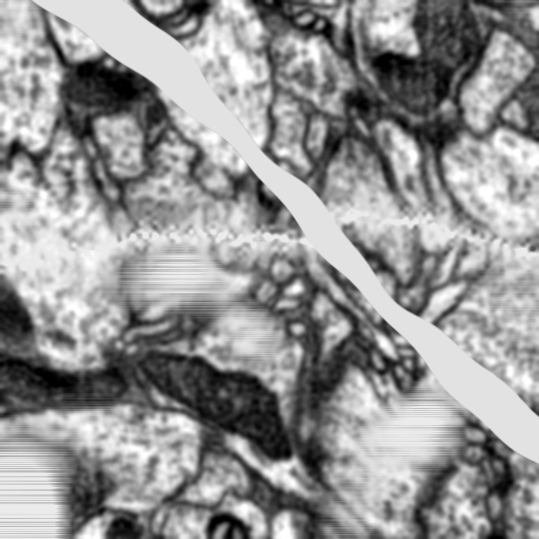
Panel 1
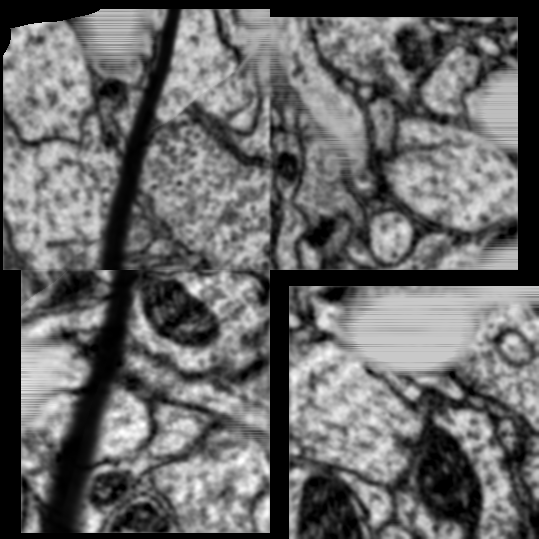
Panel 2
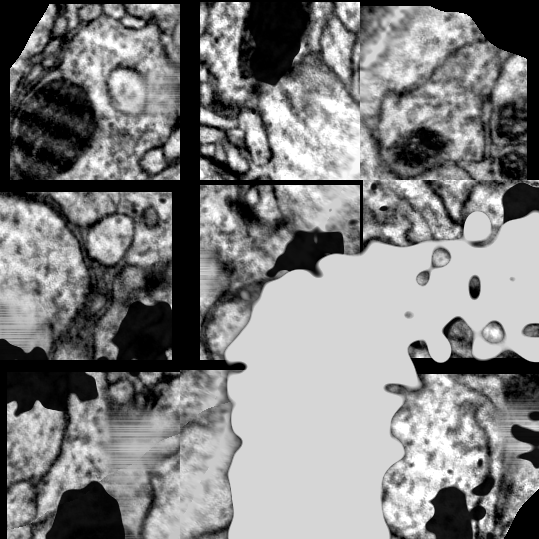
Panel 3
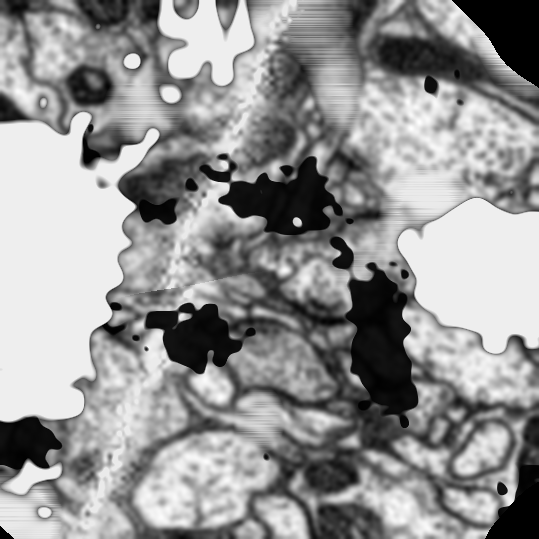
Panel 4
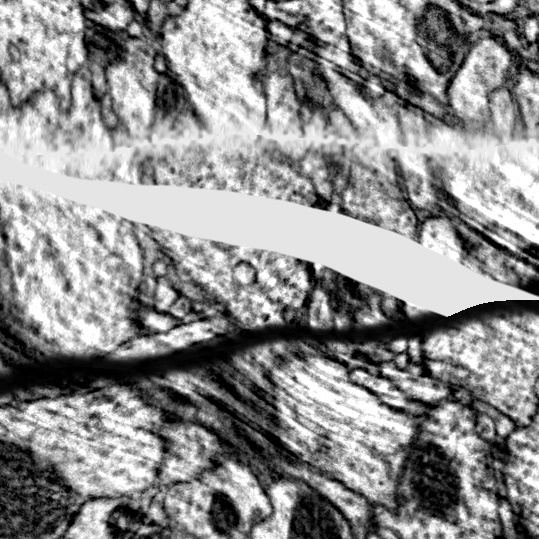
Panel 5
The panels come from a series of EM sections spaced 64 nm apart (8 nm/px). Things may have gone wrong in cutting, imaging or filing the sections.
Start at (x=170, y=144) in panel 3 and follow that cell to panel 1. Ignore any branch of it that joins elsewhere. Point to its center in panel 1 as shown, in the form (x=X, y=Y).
(x=441, y=301)

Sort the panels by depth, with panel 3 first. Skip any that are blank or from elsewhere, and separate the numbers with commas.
3, 2, 5, 4, 1

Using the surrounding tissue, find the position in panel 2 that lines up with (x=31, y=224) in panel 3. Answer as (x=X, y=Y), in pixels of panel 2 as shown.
(x=467, y=202)

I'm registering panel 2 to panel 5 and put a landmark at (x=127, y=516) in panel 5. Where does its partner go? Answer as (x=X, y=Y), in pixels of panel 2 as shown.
(x=114, y=488)

